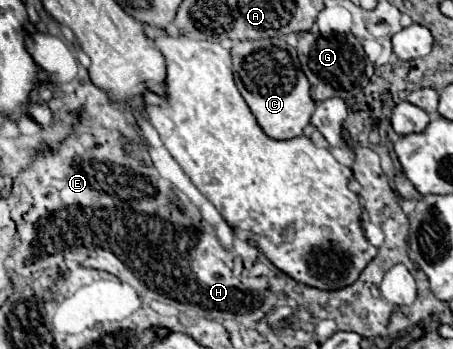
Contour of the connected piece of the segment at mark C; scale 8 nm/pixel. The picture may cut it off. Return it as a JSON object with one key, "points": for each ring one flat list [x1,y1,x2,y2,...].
{"points":[[272,39,236,41,232,47,232,61,236,87,252,109,262,131,272,139,292,139,302,135,316,105,310,97,310,83,300,69,296,49,286,41,274,43]]}

